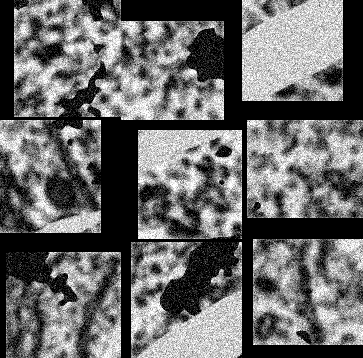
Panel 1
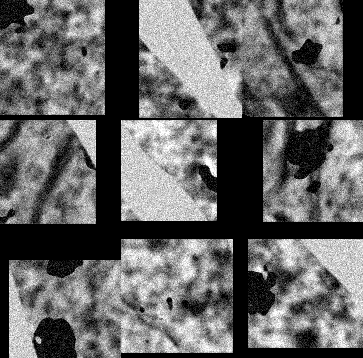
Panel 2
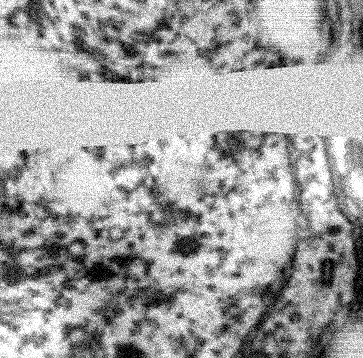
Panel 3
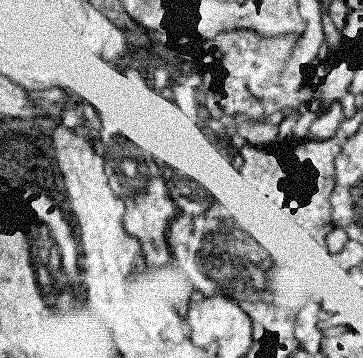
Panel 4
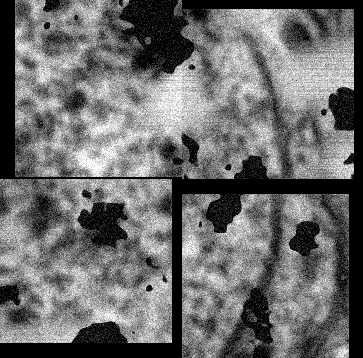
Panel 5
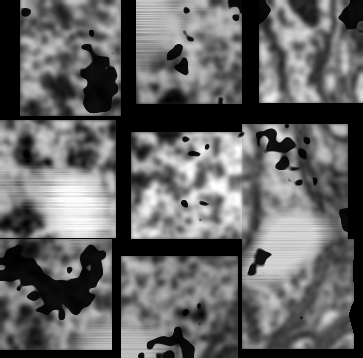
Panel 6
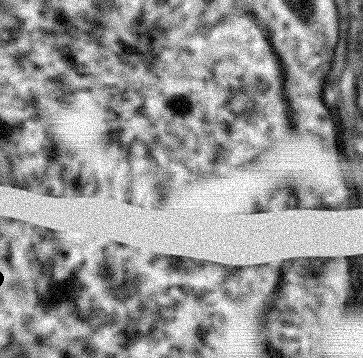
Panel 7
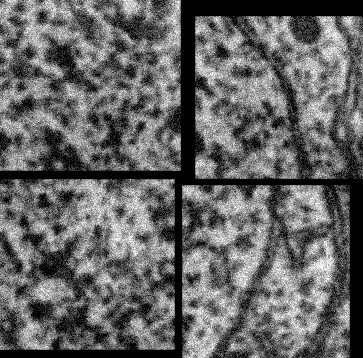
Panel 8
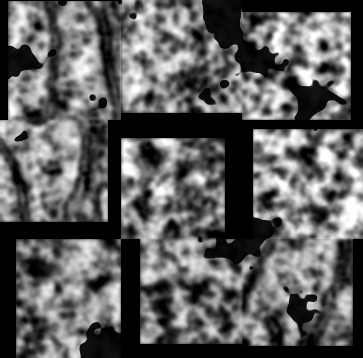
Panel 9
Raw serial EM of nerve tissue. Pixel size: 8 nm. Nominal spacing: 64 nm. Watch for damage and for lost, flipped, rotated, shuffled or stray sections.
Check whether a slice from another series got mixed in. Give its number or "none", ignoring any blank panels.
4

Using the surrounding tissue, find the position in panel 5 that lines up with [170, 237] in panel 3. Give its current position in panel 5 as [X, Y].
[159, 191]

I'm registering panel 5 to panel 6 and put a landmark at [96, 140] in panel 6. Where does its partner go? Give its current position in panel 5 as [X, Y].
[136, 152]

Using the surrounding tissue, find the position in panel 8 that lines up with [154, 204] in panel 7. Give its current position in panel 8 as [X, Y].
[146, 220]

